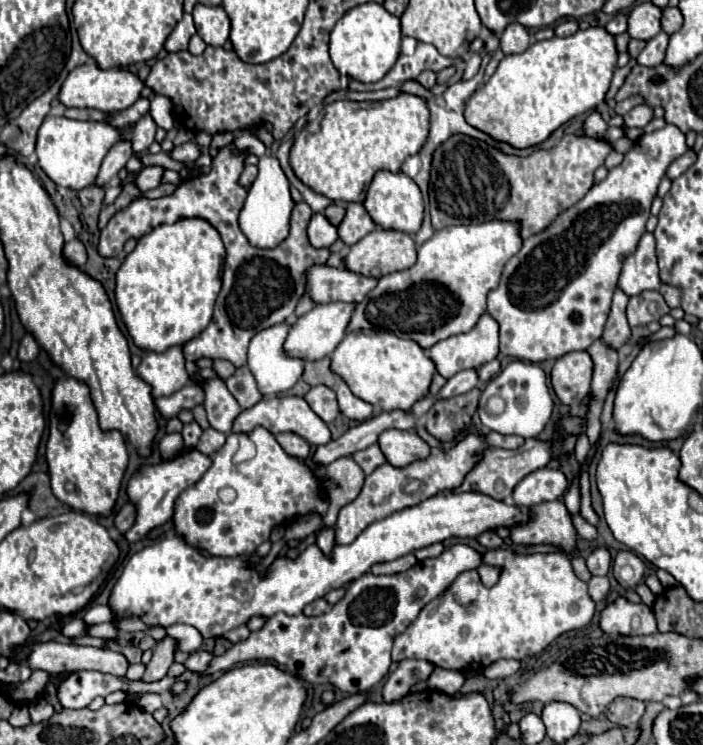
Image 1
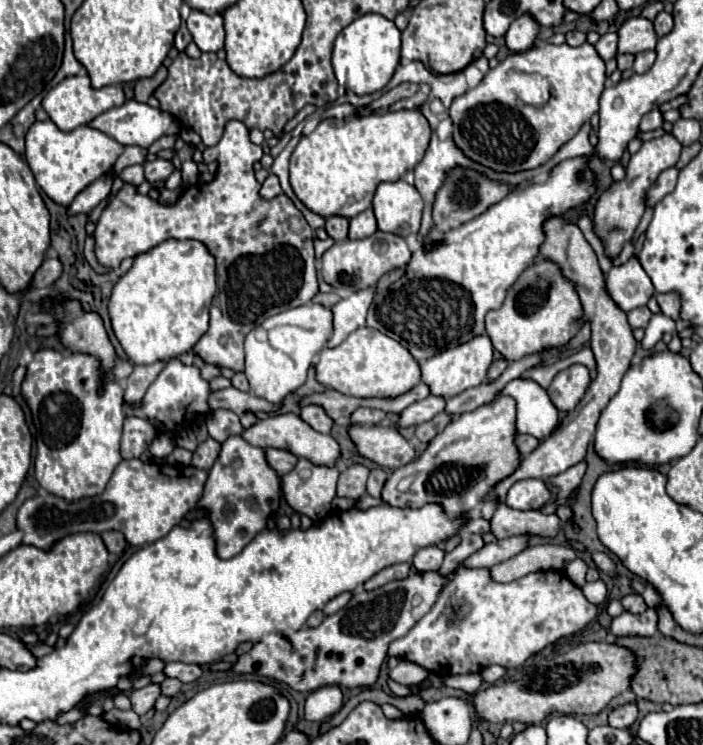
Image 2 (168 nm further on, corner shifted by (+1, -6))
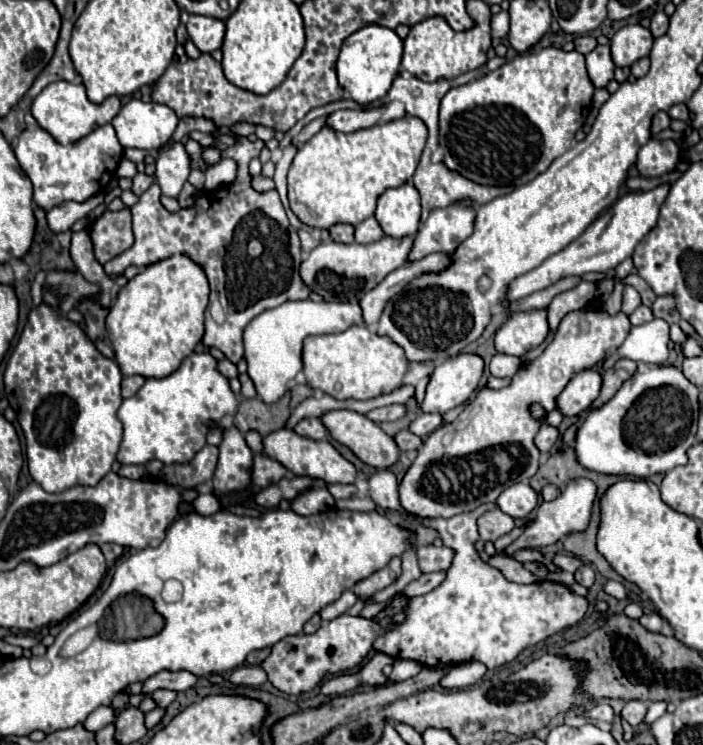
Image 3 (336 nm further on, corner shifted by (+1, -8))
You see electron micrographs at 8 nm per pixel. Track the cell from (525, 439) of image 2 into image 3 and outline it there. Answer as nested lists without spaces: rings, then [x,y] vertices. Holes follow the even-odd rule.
[[[542,426],[534,438],[534,444],[538,446],[540,452],[550,452],[552,446],[558,442],[560,438],[560,432],[558,428],[552,428],[552,426]]]

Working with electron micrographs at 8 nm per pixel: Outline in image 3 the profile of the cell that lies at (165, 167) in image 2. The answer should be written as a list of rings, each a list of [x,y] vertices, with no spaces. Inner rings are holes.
[[[140,172],[140,174],[136,174],[134,176],[134,184],[132,184],[132,190],[140,196],[142,192],[146,192],[150,186],[154,184],[154,176],[148,176],[148,174],[144,174],[144,172]]]

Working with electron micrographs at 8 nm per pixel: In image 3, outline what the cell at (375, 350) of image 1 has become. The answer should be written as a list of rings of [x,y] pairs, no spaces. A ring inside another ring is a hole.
[[[350,326],[348,330],[340,332],[340,334],[328,334],[328,336],[310,336],[304,342],[304,352],[302,352],[302,360],[304,360],[304,374],[306,374],[306,382],[310,388],[320,388],[322,392],[334,396],[336,400],[370,400],[382,394],[390,394],[396,388],[400,388],[404,382],[404,376],[410,368],[410,362],[404,354],[404,350],[390,338],[386,336],[378,336],[376,332],[368,330],[366,326]]]

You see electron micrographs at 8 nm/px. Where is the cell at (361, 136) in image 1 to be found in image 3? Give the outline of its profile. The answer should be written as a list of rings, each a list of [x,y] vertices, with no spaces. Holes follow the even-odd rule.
[[[404,116],[386,124],[376,124],[354,134],[342,134],[324,126],[302,148],[298,148],[288,170],[288,200],[300,222],[312,228],[334,224],[360,224],[376,210],[376,198],[386,188],[408,182],[418,166],[426,144],[426,124],[420,118]]]

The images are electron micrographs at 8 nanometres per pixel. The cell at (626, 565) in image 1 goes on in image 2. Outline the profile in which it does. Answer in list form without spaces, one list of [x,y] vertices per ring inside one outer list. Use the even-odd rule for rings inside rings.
[[[592,552],[592,560],[594,560],[596,568],[602,570],[602,572],[606,572],[606,574],[614,574],[614,572],[616,572],[612,560],[610,560],[604,552]]]

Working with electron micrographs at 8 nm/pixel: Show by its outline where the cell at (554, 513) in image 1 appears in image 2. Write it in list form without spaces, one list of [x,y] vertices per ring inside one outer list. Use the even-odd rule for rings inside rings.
[[[500,504],[490,520],[490,532],[496,538],[510,538],[516,534],[534,534],[534,536],[556,536],[560,530],[560,518],[556,514],[544,516],[538,510],[514,510],[506,504]]]

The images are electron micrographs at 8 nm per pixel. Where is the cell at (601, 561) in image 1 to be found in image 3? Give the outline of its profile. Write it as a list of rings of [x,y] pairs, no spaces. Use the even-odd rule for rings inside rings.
[[[582,566],[582,568],[578,568],[576,574],[574,574],[574,578],[576,578],[578,584],[590,588],[590,586],[594,584],[594,570],[592,570],[592,566]]]

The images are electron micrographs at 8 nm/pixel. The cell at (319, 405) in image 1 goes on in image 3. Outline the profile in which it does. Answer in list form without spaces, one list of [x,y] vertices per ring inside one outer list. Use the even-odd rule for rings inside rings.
[[[304,418],[300,420],[296,426],[294,426],[294,432],[300,434],[300,436],[308,436],[312,440],[324,440],[328,430],[326,426],[322,424],[320,418]]]

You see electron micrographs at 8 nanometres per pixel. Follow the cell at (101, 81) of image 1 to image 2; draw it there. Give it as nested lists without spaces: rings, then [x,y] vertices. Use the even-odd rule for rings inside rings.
[[[72,76],[72,78],[64,78],[58,86],[54,86],[42,100],[42,108],[46,110],[46,114],[50,116],[50,120],[62,130],[62,132],[72,132],[78,126],[86,126],[90,124],[96,116],[100,116],[102,112],[122,106],[124,104],[124,92],[120,86],[104,86],[100,90],[90,86],[90,78],[88,76]]]

